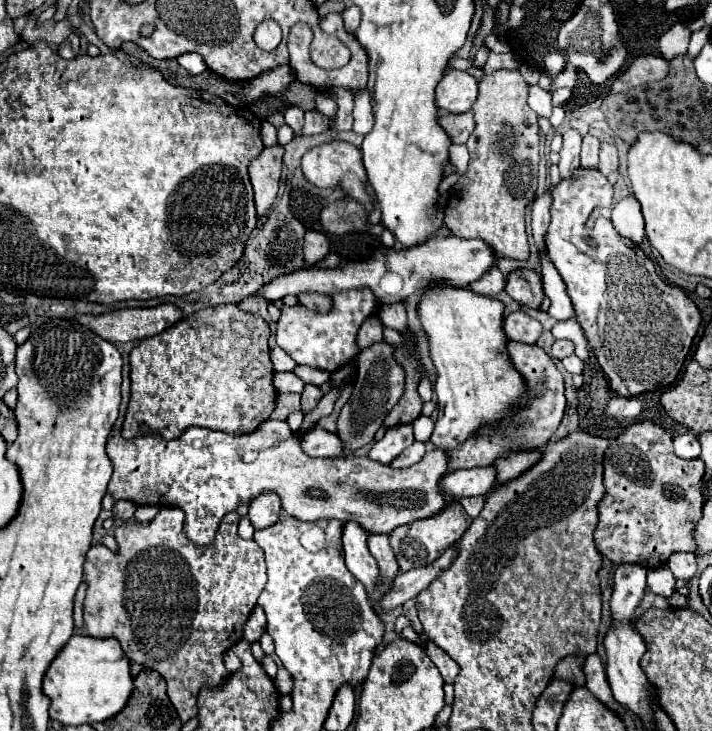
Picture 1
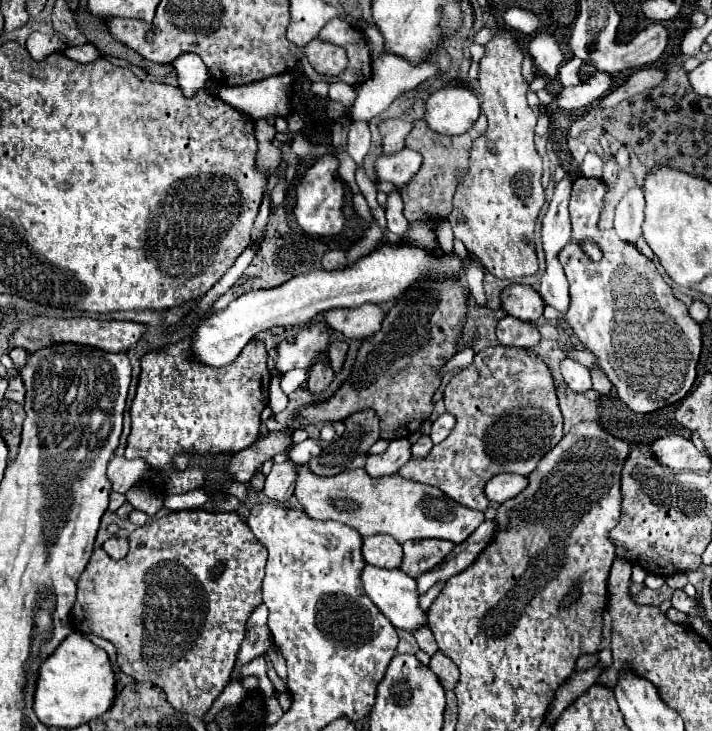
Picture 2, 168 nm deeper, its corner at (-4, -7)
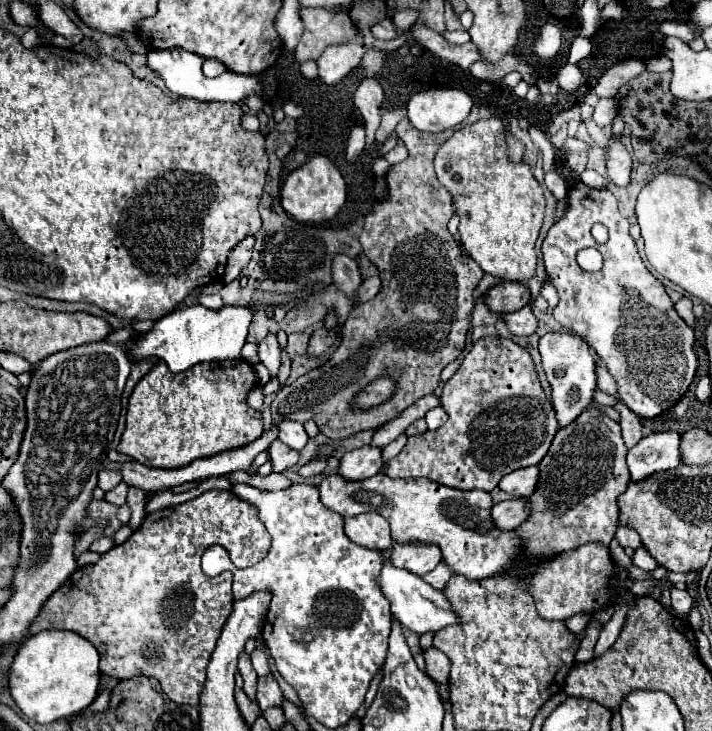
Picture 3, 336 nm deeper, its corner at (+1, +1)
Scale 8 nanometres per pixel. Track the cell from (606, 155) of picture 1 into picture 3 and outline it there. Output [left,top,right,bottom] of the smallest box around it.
[594,98,616,126]

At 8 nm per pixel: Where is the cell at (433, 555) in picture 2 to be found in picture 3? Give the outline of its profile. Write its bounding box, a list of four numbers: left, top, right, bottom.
[390,542,442,576]

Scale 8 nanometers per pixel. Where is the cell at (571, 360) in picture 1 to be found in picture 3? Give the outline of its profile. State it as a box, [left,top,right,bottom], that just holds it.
[540,332,596,426]

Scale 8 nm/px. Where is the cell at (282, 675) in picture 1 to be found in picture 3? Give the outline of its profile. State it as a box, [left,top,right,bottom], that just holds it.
[250,650,270,676]

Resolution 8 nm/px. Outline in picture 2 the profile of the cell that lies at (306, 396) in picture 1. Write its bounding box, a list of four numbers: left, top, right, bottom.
[309,362,333,392]

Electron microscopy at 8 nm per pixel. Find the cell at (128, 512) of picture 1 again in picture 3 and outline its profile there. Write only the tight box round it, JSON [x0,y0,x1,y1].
[106,482,128,506]

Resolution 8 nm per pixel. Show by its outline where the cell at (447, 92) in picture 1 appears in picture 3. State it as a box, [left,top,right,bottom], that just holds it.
[408,88,472,132]

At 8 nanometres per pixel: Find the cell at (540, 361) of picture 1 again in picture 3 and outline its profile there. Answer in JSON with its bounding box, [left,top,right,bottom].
[388,336,558,492]

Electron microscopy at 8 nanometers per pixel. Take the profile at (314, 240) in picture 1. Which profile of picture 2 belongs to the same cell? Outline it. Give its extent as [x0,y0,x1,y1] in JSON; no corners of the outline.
[323,250,349,270]

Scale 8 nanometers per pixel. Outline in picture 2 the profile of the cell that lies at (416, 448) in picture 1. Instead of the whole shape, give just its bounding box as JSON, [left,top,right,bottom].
[411,436,433,458]

